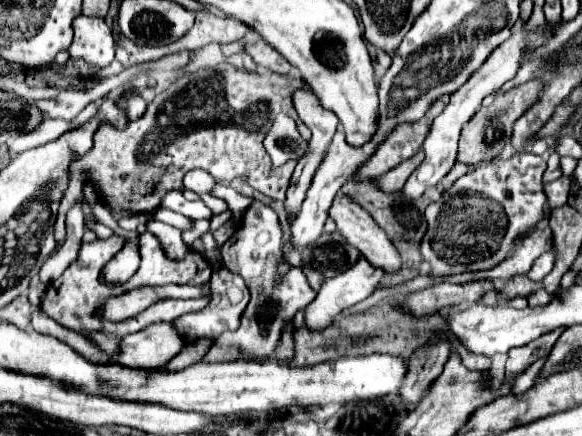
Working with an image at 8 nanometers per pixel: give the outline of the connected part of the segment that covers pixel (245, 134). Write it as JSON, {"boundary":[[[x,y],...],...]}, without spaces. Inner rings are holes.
{"boundary":[[[219,64],[181,76],[167,90],[157,94],[155,100],[149,102],[145,114],[129,122],[125,130],[117,130],[109,122],[103,122],[93,138],[93,148],[69,167],[69,186],[61,198],[55,240],[59,244],[65,240],[65,214],[75,200],[81,198],[83,180],[91,180],[99,188],[103,204],[129,212],[155,210],[169,190],[183,190],[183,176],[195,168],[207,170],[217,182],[247,174],[255,190],[269,198],[285,200],[297,160],[273,168],[263,148],[263,138],[275,114],[291,116],[303,140],[311,138],[311,132],[299,120],[291,102],[293,88],[301,82],[303,80],[293,80],[275,72],[249,74],[231,64]]]}

